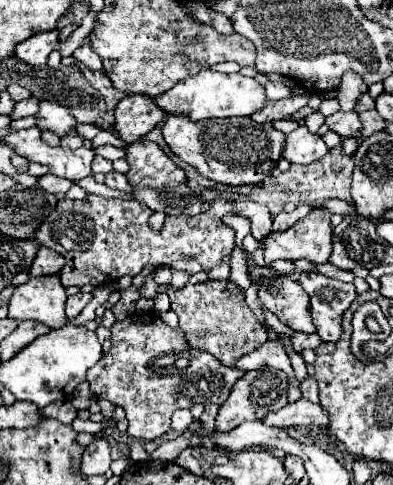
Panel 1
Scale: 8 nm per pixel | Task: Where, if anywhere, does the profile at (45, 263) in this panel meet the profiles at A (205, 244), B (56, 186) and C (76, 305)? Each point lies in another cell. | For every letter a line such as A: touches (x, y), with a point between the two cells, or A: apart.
A: touches (58, 253)
B: apart
C: apart

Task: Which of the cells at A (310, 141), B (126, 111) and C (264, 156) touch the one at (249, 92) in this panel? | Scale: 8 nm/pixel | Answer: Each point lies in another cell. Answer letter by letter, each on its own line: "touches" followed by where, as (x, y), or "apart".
A: apart
B: touches (160, 106)
C: touches (187, 117)

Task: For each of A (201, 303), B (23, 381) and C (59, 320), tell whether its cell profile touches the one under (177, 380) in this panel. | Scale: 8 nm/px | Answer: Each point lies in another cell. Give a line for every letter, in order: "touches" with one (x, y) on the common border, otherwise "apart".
A: touches (204, 351)
B: touches (92, 366)
C: apart

